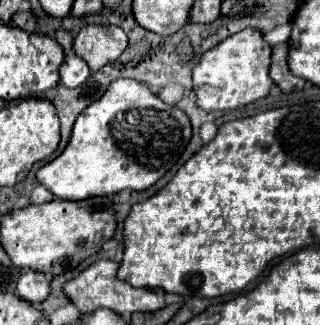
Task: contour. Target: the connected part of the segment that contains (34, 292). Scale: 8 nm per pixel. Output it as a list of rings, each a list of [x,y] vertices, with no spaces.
[[[24,270],[16,284],[16,296],[30,304],[40,304],[50,292],[50,276],[38,276],[38,272]]]

